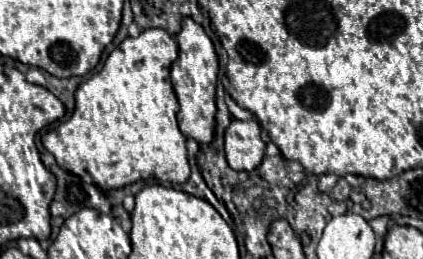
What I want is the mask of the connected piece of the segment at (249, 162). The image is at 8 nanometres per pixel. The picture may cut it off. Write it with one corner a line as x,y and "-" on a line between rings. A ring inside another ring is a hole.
232,117
224,133
224,151
228,165
236,171
252,171
264,157
264,141
260,125
254,119
240,121

